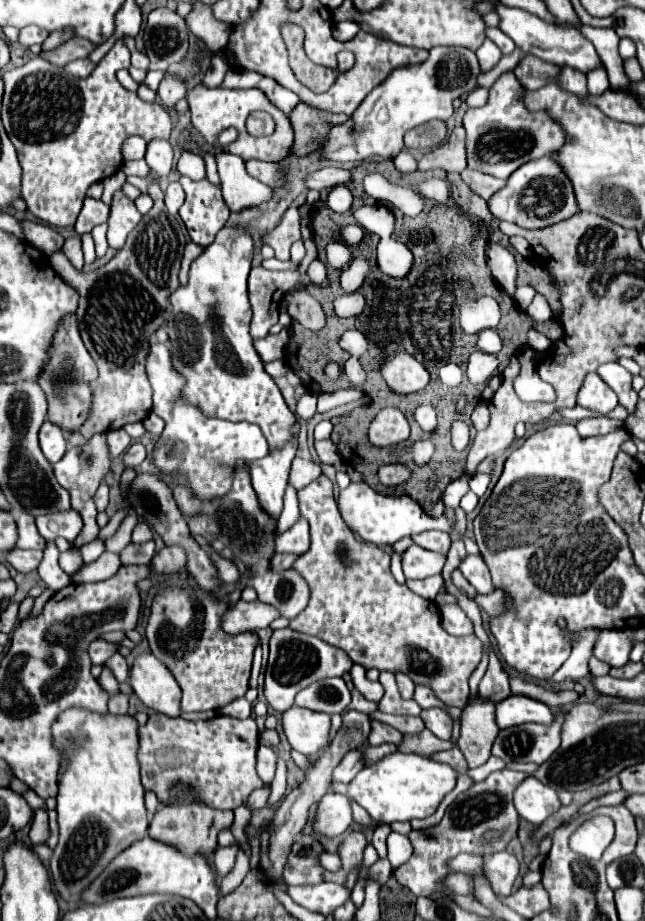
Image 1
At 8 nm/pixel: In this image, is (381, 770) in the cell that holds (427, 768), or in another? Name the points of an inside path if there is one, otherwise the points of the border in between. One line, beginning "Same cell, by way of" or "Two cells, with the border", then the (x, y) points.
Same cell, by way of (416, 775), (381, 774)

